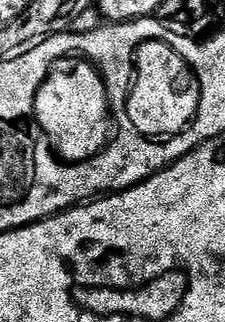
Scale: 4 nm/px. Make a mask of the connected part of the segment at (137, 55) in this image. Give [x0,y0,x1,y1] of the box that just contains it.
[115,36,205,134]

